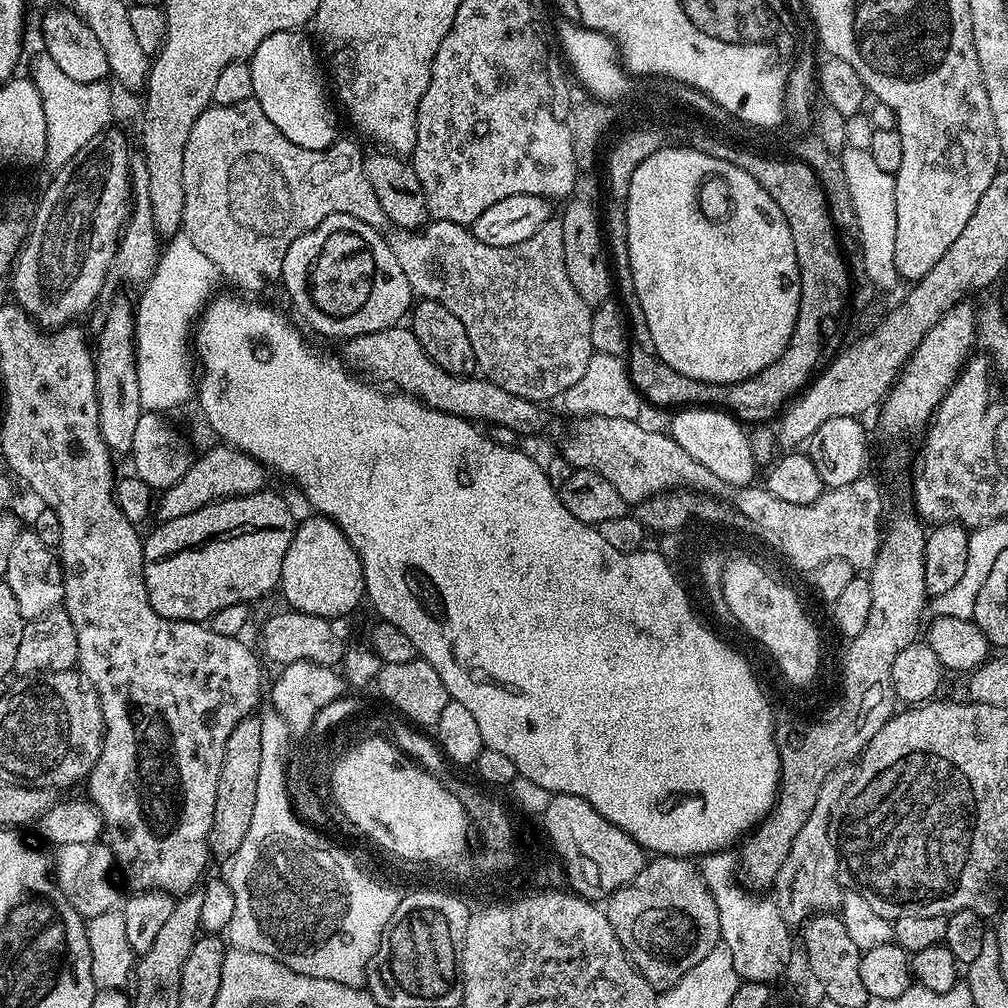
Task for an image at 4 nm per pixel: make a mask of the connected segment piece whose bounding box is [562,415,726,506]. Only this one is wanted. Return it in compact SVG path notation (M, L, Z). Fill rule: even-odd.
M581 415L572 421L564 436L564 459L572 463L573 469L585 468L602 474L602 478L606 478L630 506L677 489L707 494L712 498L723 497L726 492L722 478L710 474L702 462L690 458L667 431L655 432L639 419Z

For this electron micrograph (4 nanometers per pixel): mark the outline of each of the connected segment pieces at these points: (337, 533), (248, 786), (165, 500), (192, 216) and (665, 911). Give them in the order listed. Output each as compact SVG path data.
M319 514L309 517L297 523L290 550L286 550L286 558L282 558L278 588L281 593L284 591L284 600L288 603L285 605L289 609L335 621L336 616L348 616L360 603L365 603L362 562L333 520Z
M259 715L242 718L230 738L226 738L226 750L222 754L222 770L218 774L218 794L214 798L214 822L210 826L208 847L211 855L227 861L242 846L246 830L250 830L250 818L254 818L254 794L258 794L258 762L262 762L262 722Z
M217 443L217 448L209 450L205 456L197 455L192 465L186 470L178 482L174 482L172 488L163 489L161 498L154 508L154 516L157 521L182 518L182 514L194 514L194 510L202 510L202 506L213 504L216 500L227 500L230 496L245 496L261 491L265 487L264 475L266 469L259 464L253 456L247 456L236 448L230 448L227 444Z
M254 98L246 102L238 102L234 106L212 104L202 114L198 114L198 122L194 122L190 130L190 138L186 138L186 154L182 154L182 186L184 187L184 205L182 206L184 227L182 230L190 238L190 242L194 242L194 246L198 246L198 250L202 250L202 254L206 254L210 262L214 262L217 273L223 279L225 276L230 283L245 288L245 290L240 289L245 293L260 294L256 292L270 287L275 280L277 283L281 279L282 262L286 258L286 250L290 250L292 243L302 238L302 234L314 230L318 222L330 218L330 214L350 214L377 230L383 229L383 224L389 223L387 214L378 202L378 194L374 194L374 186L370 186L370 178L366 178L364 158L365 153L360 152L359 146L354 141L344 140L344 138L337 139L335 144L322 150L306 150L302 146L294 146L294 142L290 142L290 138L286 138L282 130L278 130L278 126L270 122L270 118L266 118L266 110L262 110L262 106Z
M653 855L629 884L608 897L606 911L610 926L614 926L614 934L625 954L632 959L632 965L657 990L676 984L686 970L698 966L698 962L702 962L702 958L706 958L706 954L710 954L710 950L721 943L718 906L714 906L714 898L700 877L697 861L692 858Z

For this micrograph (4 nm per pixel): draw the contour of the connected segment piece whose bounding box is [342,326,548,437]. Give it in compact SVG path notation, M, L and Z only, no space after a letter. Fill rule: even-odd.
M397 326L378 330L374 334L353 336L345 344L348 345L342 351L343 359L357 373L367 374L380 382L393 380L396 383L393 385L405 396L421 400L439 412L454 414L473 422L485 420L488 426L501 424L521 437L532 436L548 424L548 416L540 409L543 407L537 401L518 398L518 394L510 394L510 390L502 390L502 386L494 386L494 382L476 374L455 376L442 370L428 357L426 350L422 350L422 342L414 338L411 327Z

